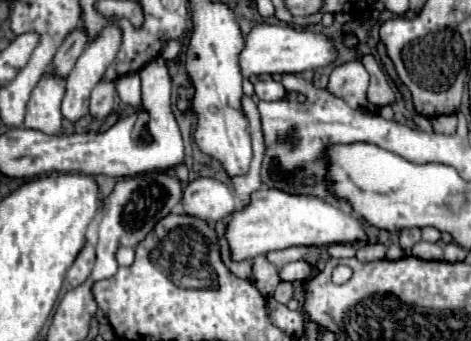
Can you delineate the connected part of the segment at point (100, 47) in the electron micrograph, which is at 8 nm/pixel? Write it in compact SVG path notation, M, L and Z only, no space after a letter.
M110 25L106 27L98 39L94 39L92 43L88 43L88 47L84 49L84 53L78 57L72 73L66 77L66 93L64 93L64 99L62 99L62 115L76 123L80 121L86 113L88 113L88 99L90 99L90 91L94 89L96 83L100 83L106 67L112 63L112 59L116 57L116 51L120 47L120 37L122 37L122 31L116 27L116 25Z

